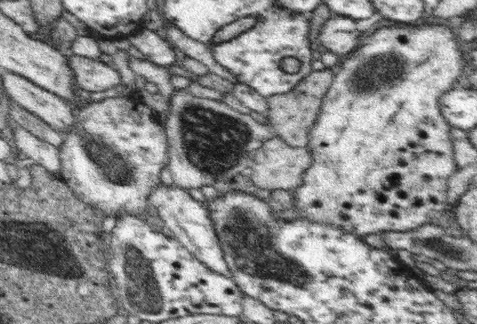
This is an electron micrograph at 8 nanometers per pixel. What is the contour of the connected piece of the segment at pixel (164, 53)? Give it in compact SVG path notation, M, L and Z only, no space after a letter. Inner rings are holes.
M143 28L141 31L129 34L127 38L145 55L148 61L168 67L175 62L172 44L159 37L156 31Z

